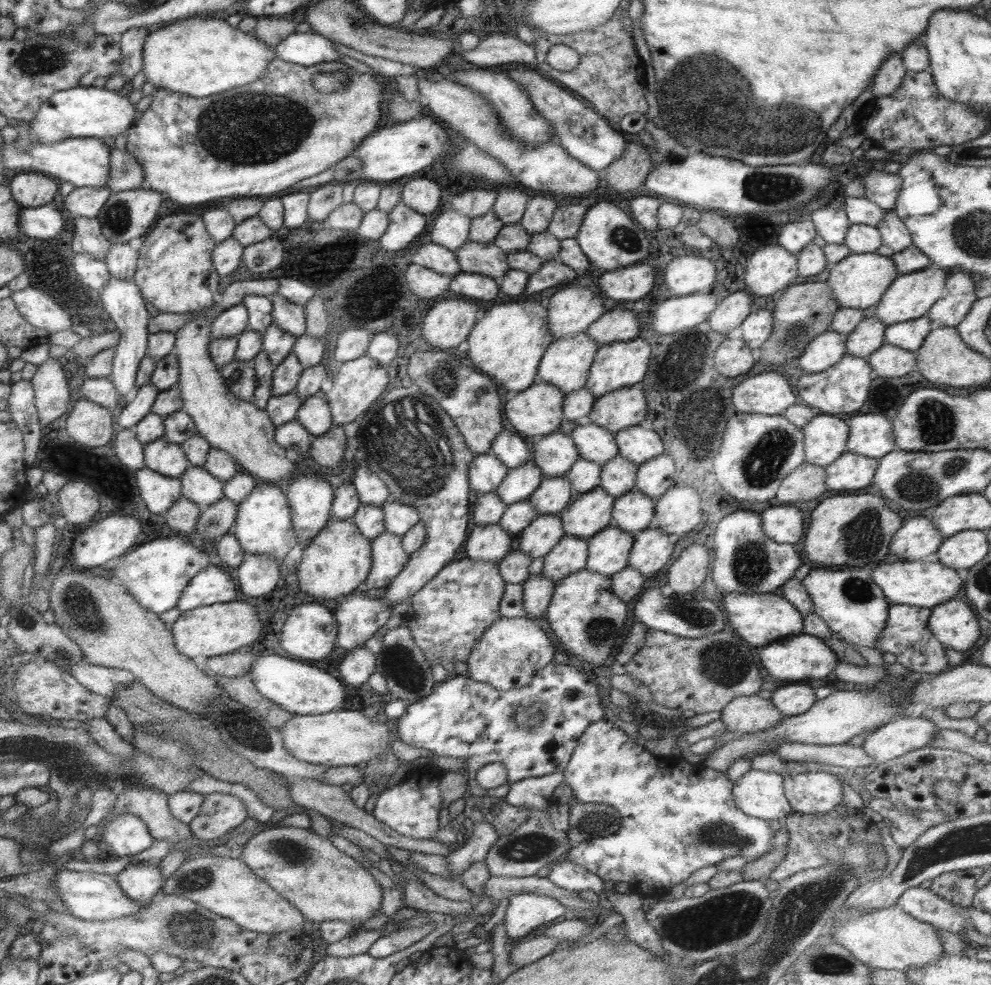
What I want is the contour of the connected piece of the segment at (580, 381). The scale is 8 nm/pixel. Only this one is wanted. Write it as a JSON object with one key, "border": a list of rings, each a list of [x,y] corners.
{"border":[[[586,332],[555,338],[542,356],[538,380],[553,384],[566,395],[580,390],[587,383],[599,347]]]}

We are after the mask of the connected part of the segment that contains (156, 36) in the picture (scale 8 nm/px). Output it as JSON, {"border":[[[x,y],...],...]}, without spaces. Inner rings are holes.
{"border":[[[192,16],[176,20],[168,26],[165,24],[146,37],[146,42],[143,44],[143,71],[145,80],[151,82],[156,88],[162,87],[202,98],[256,82],[267,73],[267,66],[275,57],[275,47],[257,39],[254,30],[243,32],[238,29],[238,26],[231,26],[223,19]]]}

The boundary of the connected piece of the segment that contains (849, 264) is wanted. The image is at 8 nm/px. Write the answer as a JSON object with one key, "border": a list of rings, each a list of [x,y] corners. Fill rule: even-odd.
{"border":[[[876,252],[850,253],[846,258],[832,265],[826,284],[842,307],[864,309],[876,306],[886,289],[898,276],[895,263],[888,256]]]}

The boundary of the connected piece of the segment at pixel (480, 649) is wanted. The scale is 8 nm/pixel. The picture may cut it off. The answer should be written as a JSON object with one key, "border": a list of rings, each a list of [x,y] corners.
{"border":[[[528,618],[506,619],[490,623],[484,634],[472,647],[467,660],[468,678],[485,683],[498,691],[526,687],[534,675],[554,660],[554,639],[546,635],[540,623]]]}

